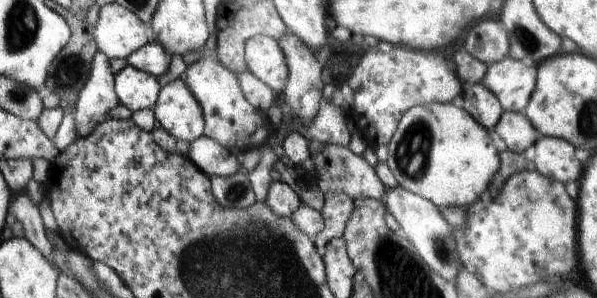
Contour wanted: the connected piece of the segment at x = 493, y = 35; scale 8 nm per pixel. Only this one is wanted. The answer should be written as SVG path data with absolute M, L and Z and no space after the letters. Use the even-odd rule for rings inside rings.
M483 19L469 29L465 37L465 49L487 65L501 62L503 57L510 55L505 29L501 29L499 23L491 19Z

